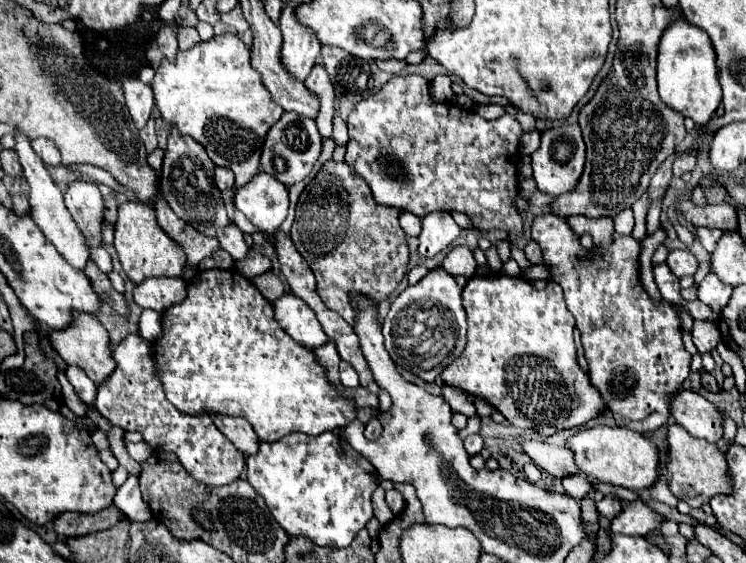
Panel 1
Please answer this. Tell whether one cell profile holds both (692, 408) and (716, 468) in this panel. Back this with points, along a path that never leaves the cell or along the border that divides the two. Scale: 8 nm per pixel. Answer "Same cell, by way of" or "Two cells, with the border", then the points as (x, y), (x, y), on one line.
Two cells, with the border (677, 424), (681, 425), (681, 427), (684, 427), (691, 435), (693, 435), (693, 437), (698, 437), (699, 439), (706, 439), (711, 443), (718, 444)

